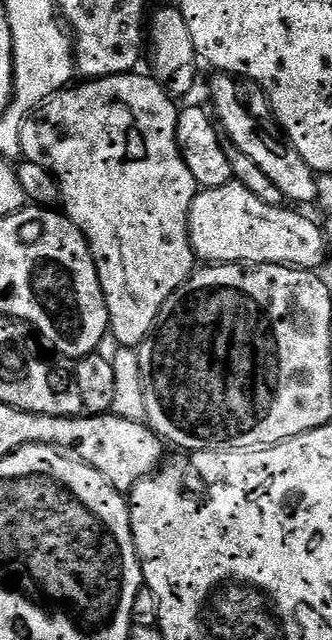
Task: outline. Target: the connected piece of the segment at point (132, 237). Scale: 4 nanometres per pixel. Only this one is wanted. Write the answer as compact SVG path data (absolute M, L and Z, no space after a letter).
M135 71L124 75L102 77L99 81L83 80L78 84L63 89L61 93L55 93L49 100L43 100L42 104L31 113L30 118L22 124L20 131L22 157L32 163L40 163L40 167L47 169L58 180L61 208L64 210L65 216L69 217L70 222L86 236L86 241L90 244L92 259L96 263L100 287L104 291L104 299L110 316L109 332L112 337L118 340L119 346L137 347L152 331L152 327L156 323L156 315L160 315L167 299L185 281L190 280L195 272L196 258L194 248L190 245L190 208L194 202L194 196L200 192L200 187L192 179L192 171L188 171L178 150L176 123L178 122L179 106L176 104L175 98L162 89L159 81L155 81L152 76L146 73L142 74L142 71Z

